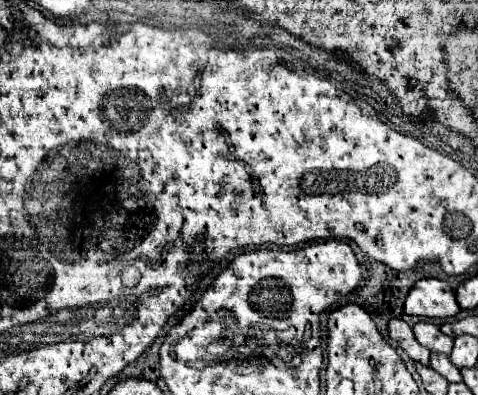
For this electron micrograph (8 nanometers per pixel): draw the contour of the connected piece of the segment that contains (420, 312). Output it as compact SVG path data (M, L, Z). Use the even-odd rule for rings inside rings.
M422 278L408 292L404 302L404 312L412 316L448 318L456 316L460 312L460 306L448 282L436 278Z

